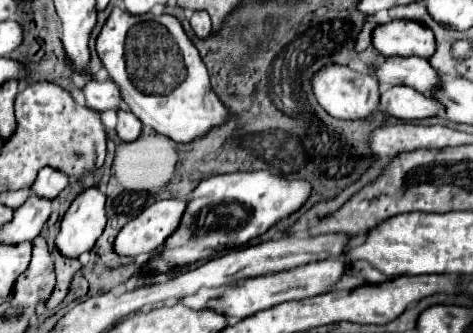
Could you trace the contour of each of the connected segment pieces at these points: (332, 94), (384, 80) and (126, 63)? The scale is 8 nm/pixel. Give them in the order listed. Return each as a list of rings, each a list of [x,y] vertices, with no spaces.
[[[327,64],[321,70],[317,70],[311,80],[311,92],[317,98],[319,106],[331,114],[333,118],[343,118],[343,120],[359,120],[367,118],[373,110],[377,110],[377,100],[379,100],[379,86],[371,74],[359,74],[349,70],[347,66],[339,64]]]
[[[419,56],[385,58],[381,64],[373,68],[373,74],[381,86],[405,84],[413,86],[419,92],[427,92],[431,90],[431,86],[437,86],[439,82],[437,72],[429,66],[425,58]]]
[[[113,8],[97,38],[97,54],[111,80],[119,86],[125,106],[143,124],[175,142],[191,142],[229,118],[225,106],[209,86],[209,74],[195,44],[171,14],[155,16],[147,12],[137,16]]]

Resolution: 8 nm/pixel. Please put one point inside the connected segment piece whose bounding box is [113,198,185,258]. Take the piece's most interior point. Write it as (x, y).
(147, 232)

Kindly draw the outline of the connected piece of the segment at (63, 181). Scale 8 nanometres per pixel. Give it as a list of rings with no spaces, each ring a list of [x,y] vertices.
[[[43,168],[39,170],[39,176],[33,184],[33,190],[37,196],[43,196],[43,198],[57,198],[59,192],[69,184],[69,178],[65,172],[61,170],[55,170],[55,168]]]

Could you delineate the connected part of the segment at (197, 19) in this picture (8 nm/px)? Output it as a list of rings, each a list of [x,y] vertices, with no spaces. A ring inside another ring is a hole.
[[[195,10],[195,12],[191,12],[191,14],[189,14],[189,24],[191,24],[191,28],[195,30],[195,34],[197,34],[199,38],[209,36],[209,32],[211,32],[211,18],[209,18],[209,14],[207,14],[205,10]]]

